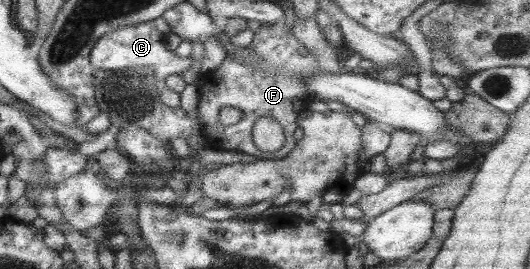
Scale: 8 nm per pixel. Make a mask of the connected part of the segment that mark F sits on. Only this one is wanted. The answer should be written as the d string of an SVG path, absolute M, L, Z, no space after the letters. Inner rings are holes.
M284 23L261 25L260 29L253 33L252 41L246 49L254 51L254 57L258 57L264 63L264 70L250 68L240 60L236 60L236 56L226 54L223 62L214 71L199 73L195 83L198 92L196 120L204 137L202 147L252 155L252 149L248 148L250 128L260 116L272 116L282 128L284 143L280 149L267 152L267 155L252 155L252 157L256 157L256 160L281 158L294 148L298 135L298 117L307 109L309 103L314 101L307 93L305 84L310 73L318 68L316 60L314 54L308 52L294 35L285 29ZM222 107L240 109L242 111L240 120L228 126L220 124L218 111Z

